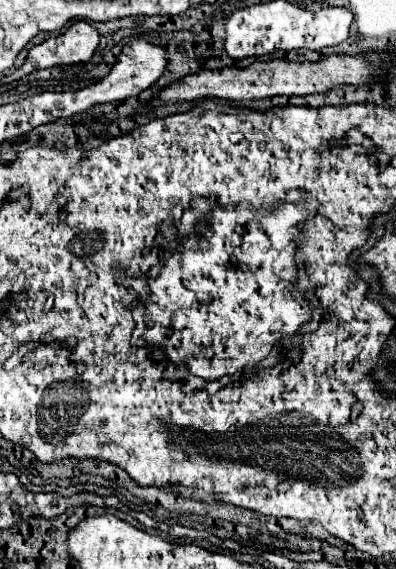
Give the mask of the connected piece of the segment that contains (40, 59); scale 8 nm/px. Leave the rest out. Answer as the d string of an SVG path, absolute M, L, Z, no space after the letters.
M75 22L65 34L49 38L29 50L27 60L37 68L51 68L59 64L87 62L99 46L99 32L87 22Z

